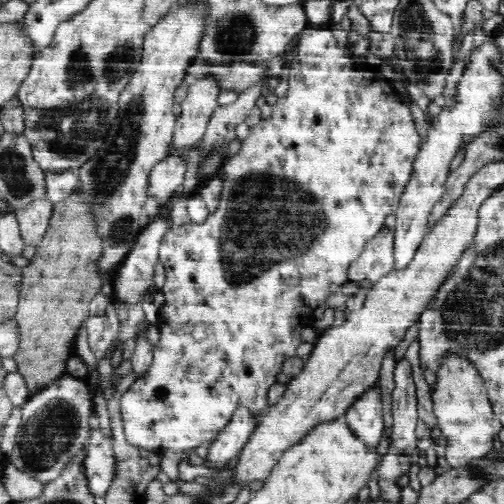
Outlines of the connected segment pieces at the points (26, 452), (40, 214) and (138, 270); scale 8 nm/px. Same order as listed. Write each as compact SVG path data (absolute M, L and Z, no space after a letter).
M67 374L30 395L21 405L22 416L10 464L43 483L56 480L67 466L85 452L92 432L90 415L94 410L93 397L87 381Z
M34 201L26 210L16 209L13 216L19 225L22 246L37 247L47 231L51 218L51 202Z
M157 218L136 237L134 246L122 260L119 277L113 279L115 292L112 298L142 302L140 293L153 284L152 268L158 261L161 234L167 224Z

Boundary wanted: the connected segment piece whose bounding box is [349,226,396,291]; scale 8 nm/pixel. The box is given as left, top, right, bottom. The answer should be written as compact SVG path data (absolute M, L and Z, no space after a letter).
M384 226L367 243L355 263L351 264L349 276L366 291L373 283L395 269L396 227Z

